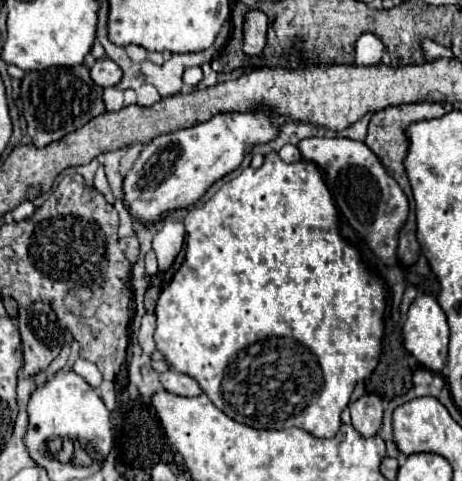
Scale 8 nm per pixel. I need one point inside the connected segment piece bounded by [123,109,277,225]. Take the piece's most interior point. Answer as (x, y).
(182, 165)

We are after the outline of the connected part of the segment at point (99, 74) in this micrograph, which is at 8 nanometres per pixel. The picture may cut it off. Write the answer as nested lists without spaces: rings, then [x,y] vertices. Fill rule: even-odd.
[[[109,57],[97,59],[95,65],[91,67],[91,79],[101,87],[113,87],[121,81],[121,77],[123,77],[121,67],[115,61],[111,61]]]

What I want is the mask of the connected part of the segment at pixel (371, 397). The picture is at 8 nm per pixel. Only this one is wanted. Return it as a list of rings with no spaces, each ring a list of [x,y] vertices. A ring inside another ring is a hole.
[[[367,393],[349,405],[353,427],[363,437],[373,437],[381,429],[383,419],[383,399],[375,393]]]

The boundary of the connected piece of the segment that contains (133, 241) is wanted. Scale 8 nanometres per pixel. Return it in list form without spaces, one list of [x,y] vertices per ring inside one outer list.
[[[137,237],[121,239],[121,241],[119,241],[119,247],[123,249],[125,257],[127,257],[131,263],[135,263],[135,261],[137,261],[137,255],[139,255],[139,241],[137,241]]]

